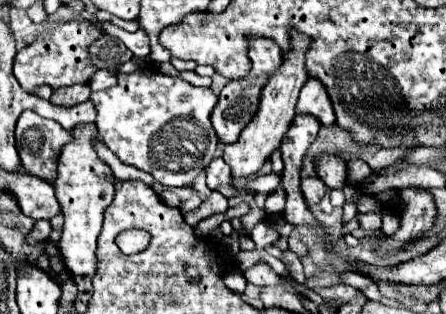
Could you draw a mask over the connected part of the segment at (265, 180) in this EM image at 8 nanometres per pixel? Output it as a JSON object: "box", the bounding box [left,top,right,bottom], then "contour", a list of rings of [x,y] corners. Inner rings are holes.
{"box":[244,173,281,193],"contour":[[[275,173],[262,175],[248,182],[244,188],[254,193],[269,193],[277,188],[281,182],[281,178],[281,175]]]}

